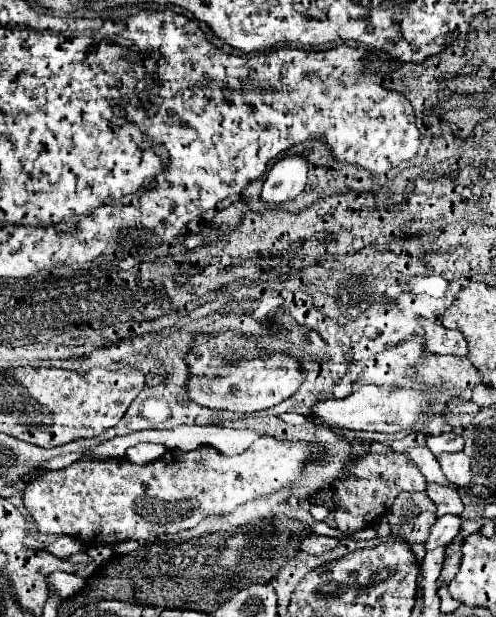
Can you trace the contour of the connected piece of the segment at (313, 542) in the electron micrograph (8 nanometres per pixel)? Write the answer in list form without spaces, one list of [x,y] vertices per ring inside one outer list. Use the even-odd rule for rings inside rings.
[[[309,534],[309,536],[305,536],[299,542],[299,550],[305,550],[307,554],[321,554],[321,552],[327,552],[327,550],[331,550],[335,546],[337,546],[337,540],[335,538],[315,536],[315,534]]]

